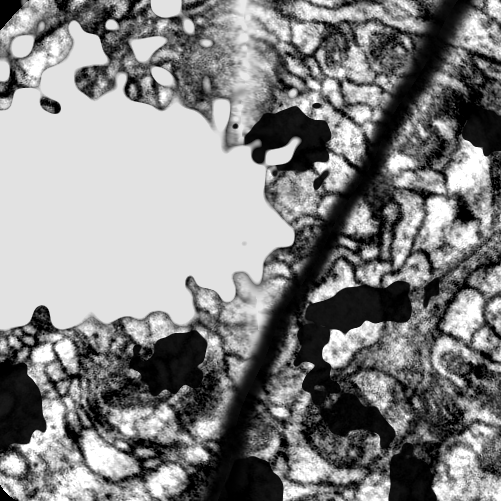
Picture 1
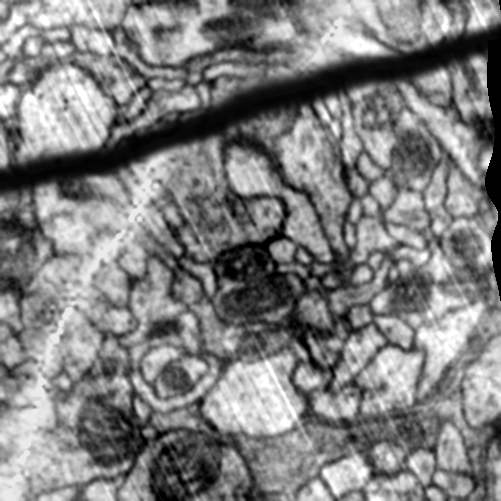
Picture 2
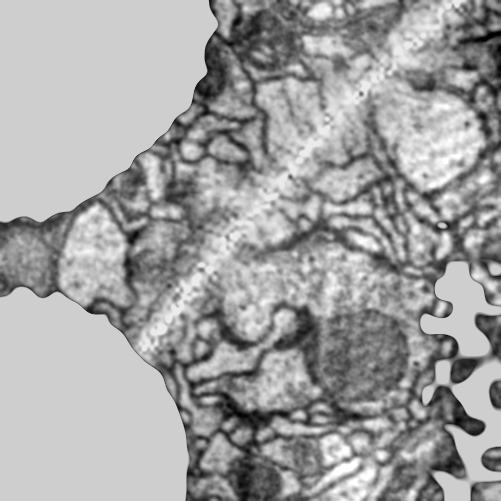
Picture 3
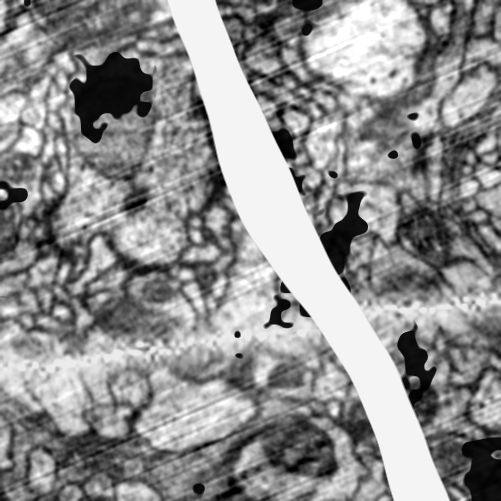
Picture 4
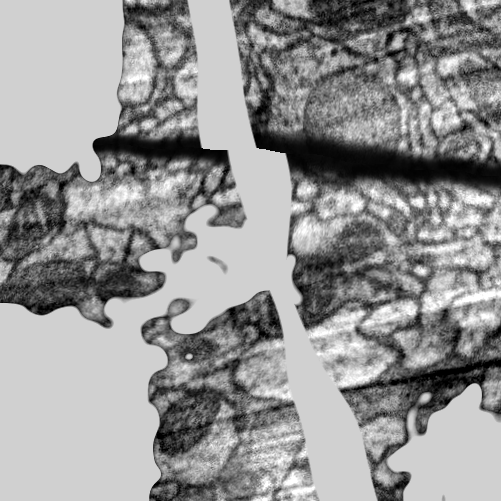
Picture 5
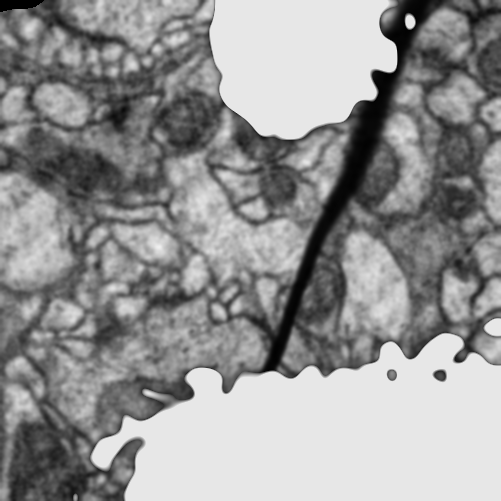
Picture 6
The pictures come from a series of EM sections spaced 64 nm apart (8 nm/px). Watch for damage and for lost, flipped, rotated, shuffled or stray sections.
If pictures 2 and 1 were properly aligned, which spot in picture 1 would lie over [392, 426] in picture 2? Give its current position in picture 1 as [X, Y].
[472, 255]

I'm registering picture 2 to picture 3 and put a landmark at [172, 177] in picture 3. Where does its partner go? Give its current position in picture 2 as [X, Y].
[161, 338]

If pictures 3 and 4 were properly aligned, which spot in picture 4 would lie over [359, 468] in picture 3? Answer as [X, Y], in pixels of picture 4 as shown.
[9, 117]

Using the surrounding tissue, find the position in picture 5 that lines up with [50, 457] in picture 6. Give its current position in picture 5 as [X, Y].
[358, 5]

